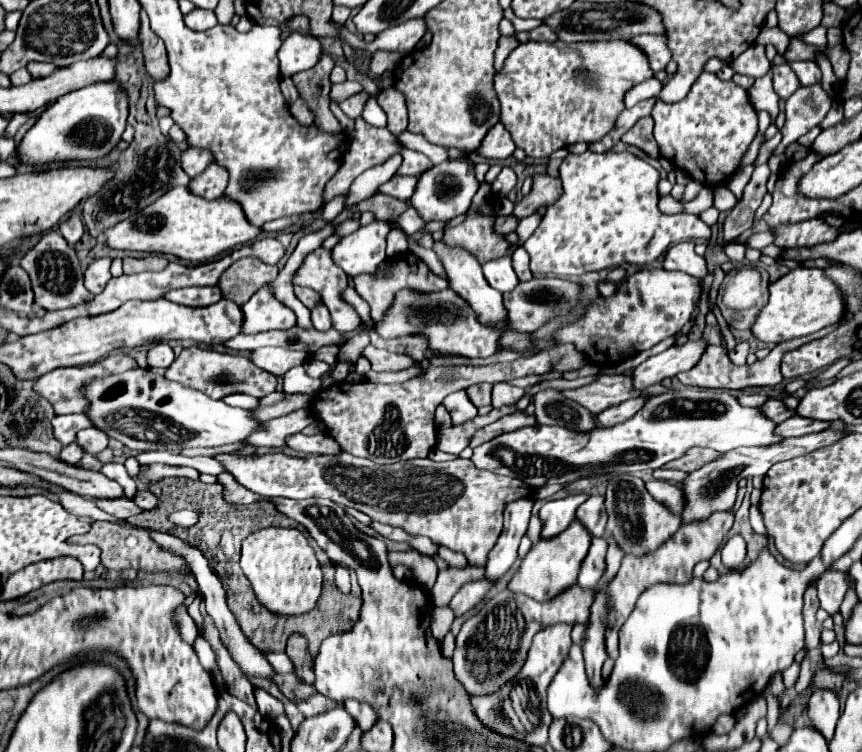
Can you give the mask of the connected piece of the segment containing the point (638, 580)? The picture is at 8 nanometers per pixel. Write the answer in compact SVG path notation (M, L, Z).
M712 513L706 521L702 523L690 523L682 525L674 537L670 537L666 543L662 543L656 551L644 553L644 555L626 555L622 559L620 573L616 573L612 585L610 585L610 601L612 601L612 611L608 615L608 629L606 629L606 651L608 657L616 659L618 657L618 629L622 623L628 619L632 613L636 599L644 589L648 589L654 583L688 583L692 579L692 569L698 561L710 559L716 549L722 545L724 537L732 529L734 515L732 513Z

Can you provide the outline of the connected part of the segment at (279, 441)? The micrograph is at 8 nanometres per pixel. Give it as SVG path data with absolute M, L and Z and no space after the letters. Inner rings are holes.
M298 409L292 411L284 417L278 419L270 419L266 423L266 429L252 433L246 441L254 443L258 447L272 447L272 449L282 449L286 447L286 439L300 433L306 425L310 425L314 421L312 413L308 413L306 409Z

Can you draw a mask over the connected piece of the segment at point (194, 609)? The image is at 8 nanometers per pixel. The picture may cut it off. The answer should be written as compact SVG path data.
M196 593L196 599L194 599L194 601L188 605L188 613L190 613L190 617L196 621L196 625L198 625L200 633L202 633L204 619L202 619L202 615L200 615L200 603L202 603L202 595L200 595L200 593Z

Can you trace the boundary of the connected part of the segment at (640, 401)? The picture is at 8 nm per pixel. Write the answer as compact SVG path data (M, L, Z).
M638 397L638 399L628 399L620 405L614 405L614 407L608 407L604 411L600 411L596 415L596 421L602 425L602 427L608 427L608 425L616 425L620 421L626 421L628 417L632 417L632 413L636 413L640 409L640 405L644 405L646 397Z

